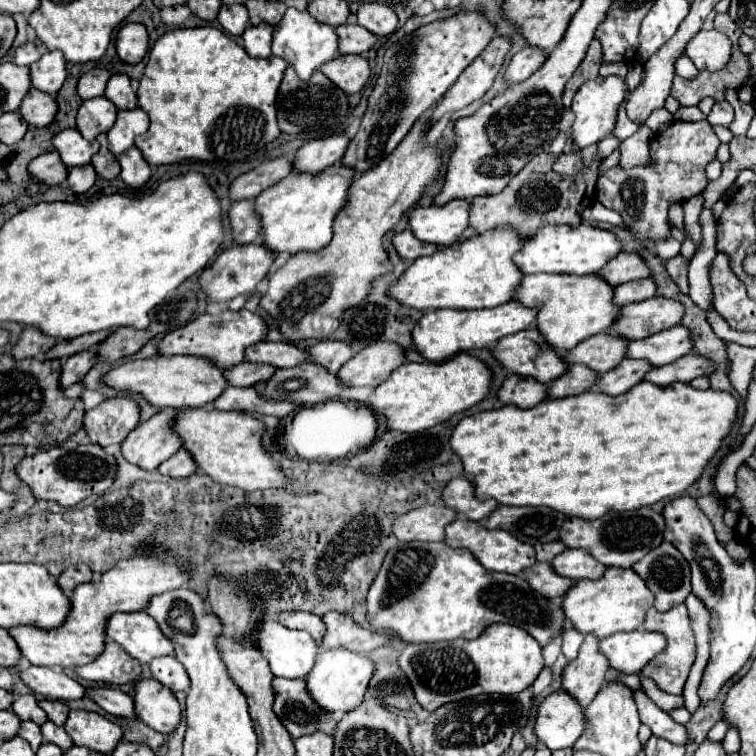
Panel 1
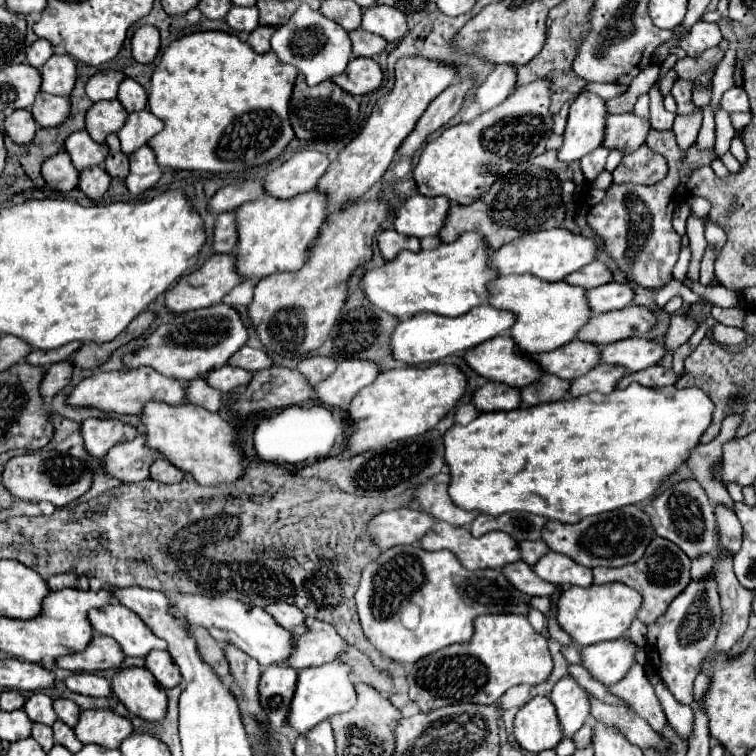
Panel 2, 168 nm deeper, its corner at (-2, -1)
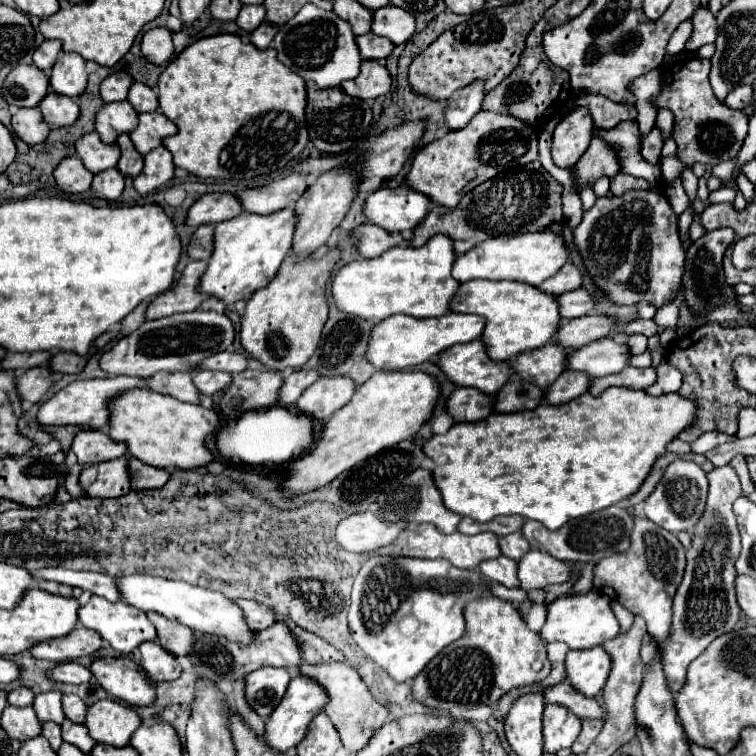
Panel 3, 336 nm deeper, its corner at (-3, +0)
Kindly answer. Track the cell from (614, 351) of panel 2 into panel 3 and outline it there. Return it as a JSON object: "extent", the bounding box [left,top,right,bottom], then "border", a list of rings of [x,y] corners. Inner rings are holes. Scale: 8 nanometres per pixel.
{"extent":[565,339,629,377],"border":[[[597,339],[595,343],[571,351],[565,359],[565,367],[599,377],[627,367],[627,357],[629,351],[625,345],[619,345],[613,339]]]}

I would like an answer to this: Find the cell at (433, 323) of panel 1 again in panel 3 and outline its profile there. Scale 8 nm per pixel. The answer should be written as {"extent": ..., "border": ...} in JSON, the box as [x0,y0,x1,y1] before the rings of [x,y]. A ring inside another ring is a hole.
{"extent":[365,313,483,371],"border":[[[447,313],[435,319],[415,319],[409,315],[393,315],[373,325],[365,357],[377,371],[401,371],[409,365],[433,361],[443,349],[455,343],[467,343],[471,339],[479,339],[481,331],[483,331],[483,319],[479,319],[477,315]]]}

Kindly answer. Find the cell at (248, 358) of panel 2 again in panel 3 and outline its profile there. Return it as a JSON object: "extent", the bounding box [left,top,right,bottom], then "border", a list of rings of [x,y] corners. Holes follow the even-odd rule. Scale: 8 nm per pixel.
{"extent":[197,351,247,373],"border":[[[221,351],[221,353],[215,353],[207,359],[203,359],[197,369],[209,369],[209,371],[225,371],[225,373],[239,373],[239,371],[245,371],[247,369],[247,357],[245,355],[239,355],[239,353],[233,353],[233,351]]]}

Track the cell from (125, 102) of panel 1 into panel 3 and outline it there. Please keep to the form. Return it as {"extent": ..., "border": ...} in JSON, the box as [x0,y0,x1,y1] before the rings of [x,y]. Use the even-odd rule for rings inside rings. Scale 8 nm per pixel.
{"extent":[129,83,159,113],"border":[[[133,83],[129,89],[129,103],[135,107],[137,113],[145,113],[145,111],[157,111],[159,109],[159,101],[155,91],[145,85],[145,83]]]}

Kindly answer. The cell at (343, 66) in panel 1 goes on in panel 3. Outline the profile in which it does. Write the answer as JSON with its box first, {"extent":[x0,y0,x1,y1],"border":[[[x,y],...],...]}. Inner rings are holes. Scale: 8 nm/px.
{"extent":[341,61,391,99],"border":[[[363,61],[361,73],[357,79],[351,79],[347,83],[341,83],[341,89],[347,91],[351,97],[359,99],[375,99],[381,95],[387,95],[391,89],[391,75],[387,67],[379,61]]]}

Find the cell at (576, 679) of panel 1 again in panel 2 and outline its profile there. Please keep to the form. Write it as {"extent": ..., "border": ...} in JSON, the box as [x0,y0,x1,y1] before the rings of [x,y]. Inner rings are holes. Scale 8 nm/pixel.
{"extent":[550,676,590,738],"border":[[[562,676],[556,682],[550,698],[558,710],[564,738],[572,738],[574,732],[580,730],[590,718],[588,692],[572,676]]]}

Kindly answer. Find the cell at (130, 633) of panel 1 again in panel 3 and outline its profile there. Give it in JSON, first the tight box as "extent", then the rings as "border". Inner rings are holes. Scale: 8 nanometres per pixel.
{"extent":[77,597,155,655],"border":[[[91,597],[87,605],[79,607],[77,615],[83,627],[97,631],[105,643],[109,643],[117,653],[123,655],[133,653],[135,647],[139,647],[139,643],[155,639],[155,627],[151,627],[145,611],[135,611],[135,607],[127,607],[123,601],[113,603],[103,597]]]}

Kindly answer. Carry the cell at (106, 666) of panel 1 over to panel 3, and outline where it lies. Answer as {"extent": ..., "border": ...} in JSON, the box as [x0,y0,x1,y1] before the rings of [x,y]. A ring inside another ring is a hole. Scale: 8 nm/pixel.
{"extent":[29,625,103,663],"border":[[[77,625],[65,637],[35,643],[35,647],[31,647],[29,653],[37,659],[49,659],[53,663],[63,663],[63,661],[73,661],[77,657],[93,655],[101,645],[103,641],[99,639],[95,631]]]}

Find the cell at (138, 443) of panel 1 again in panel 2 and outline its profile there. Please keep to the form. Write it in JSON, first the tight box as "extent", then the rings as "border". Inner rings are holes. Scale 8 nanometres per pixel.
{"extent":[106,436,158,482],"border":[[[136,436],[130,442],[116,444],[106,454],[106,474],[122,482],[140,482],[150,476],[150,466],[158,458],[158,452],[146,444],[146,436]]]}

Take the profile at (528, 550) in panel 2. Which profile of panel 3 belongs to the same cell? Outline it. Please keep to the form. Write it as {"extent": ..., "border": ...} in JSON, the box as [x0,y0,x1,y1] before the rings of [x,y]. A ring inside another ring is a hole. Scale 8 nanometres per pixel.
{"extent":[499,533,531,561],"border":[[[511,533],[505,537],[499,537],[499,549],[505,557],[519,561],[531,549],[531,545],[527,543],[527,539],[523,539],[521,533]]]}

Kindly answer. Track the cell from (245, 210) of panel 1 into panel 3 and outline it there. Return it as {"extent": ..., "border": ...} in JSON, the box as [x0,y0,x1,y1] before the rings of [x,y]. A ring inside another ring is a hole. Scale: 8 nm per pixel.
{"extent":[187,225,213,261],"border":[[[201,225],[195,229],[195,233],[191,235],[191,241],[187,245],[187,255],[191,259],[209,261],[209,257],[211,257],[211,233],[213,233],[213,225]]]}

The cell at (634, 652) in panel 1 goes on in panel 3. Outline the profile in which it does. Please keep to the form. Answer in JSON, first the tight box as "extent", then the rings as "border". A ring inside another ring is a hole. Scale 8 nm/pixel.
{"extent":[565,647,611,697],"border":[[[601,647],[569,651],[565,657],[567,681],[585,697],[595,697],[609,675],[611,657]]]}

